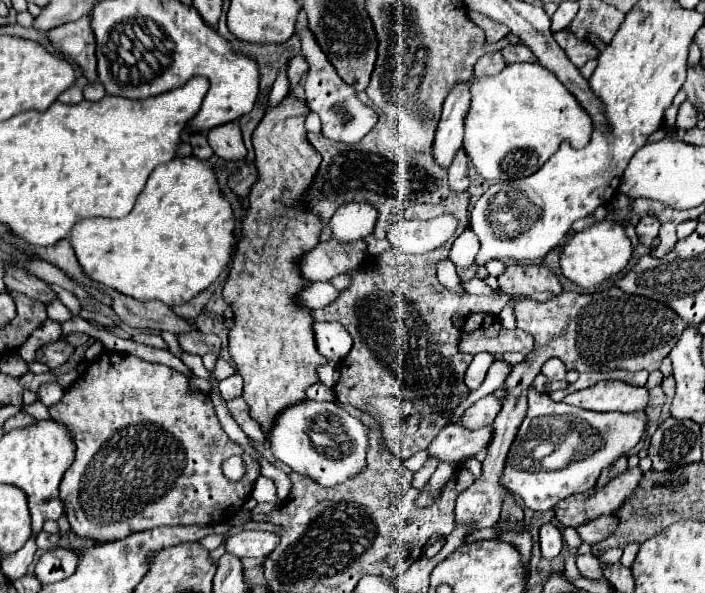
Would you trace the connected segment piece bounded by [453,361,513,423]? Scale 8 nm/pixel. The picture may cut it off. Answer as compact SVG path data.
M493 361L491 367L489 367L489 371L487 371L487 375L485 375L485 379L483 379L483 383L481 383L481 387L475 389L475 391L471 391L469 397L465 399L465 403L461 403L461 405L455 409L453 423L455 423L455 421L463 415L463 411L465 411L469 405L473 405L477 399L481 399L481 397L493 393L495 389L499 389L499 387L505 383L505 377L509 377L511 369L513 369L513 365L507 363L507 361Z

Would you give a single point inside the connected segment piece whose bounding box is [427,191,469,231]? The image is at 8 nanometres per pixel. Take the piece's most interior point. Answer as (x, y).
(456, 204)

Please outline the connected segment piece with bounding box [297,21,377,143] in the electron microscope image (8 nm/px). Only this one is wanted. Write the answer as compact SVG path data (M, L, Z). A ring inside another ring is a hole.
M303 21L299 23L297 35L301 37L303 57L309 63L307 81L305 81L305 99L307 99L309 109L321 117L323 135L329 137L331 141L341 141L341 143L361 141L375 127L377 113L357 99L357 93L353 91L351 85L341 81L341 77L337 77L337 71L333 69L333 65L329 65L325 53L321 53L321 49L317 49L317 41L313 41L313 35L305 29Z

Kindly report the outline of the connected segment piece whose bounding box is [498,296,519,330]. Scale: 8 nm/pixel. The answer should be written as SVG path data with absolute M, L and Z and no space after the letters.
M519 296L514 297L507 306L498 314L498 318L505 329L512 330L516 328L516 319L513 313L513 303L515 299L519 299Z

